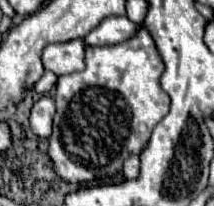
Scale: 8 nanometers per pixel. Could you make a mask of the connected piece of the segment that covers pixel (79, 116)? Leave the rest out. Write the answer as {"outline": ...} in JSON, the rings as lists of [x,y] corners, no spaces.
{"outline":[[[146,28],[122,44],[86,48],[86,68],[60,76],[48,156],[62,182],[92,182],[116,176],[130,154],[140,154],[154,126],[168,114],[170,98],[160,88],[162,58]]]}

